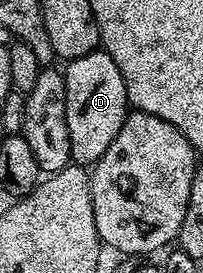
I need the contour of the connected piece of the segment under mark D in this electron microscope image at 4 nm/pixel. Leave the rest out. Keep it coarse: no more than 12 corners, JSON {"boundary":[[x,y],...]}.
{"boundary":[[104,49],[68,60],[69,157],[89,169],[131,104]]}

